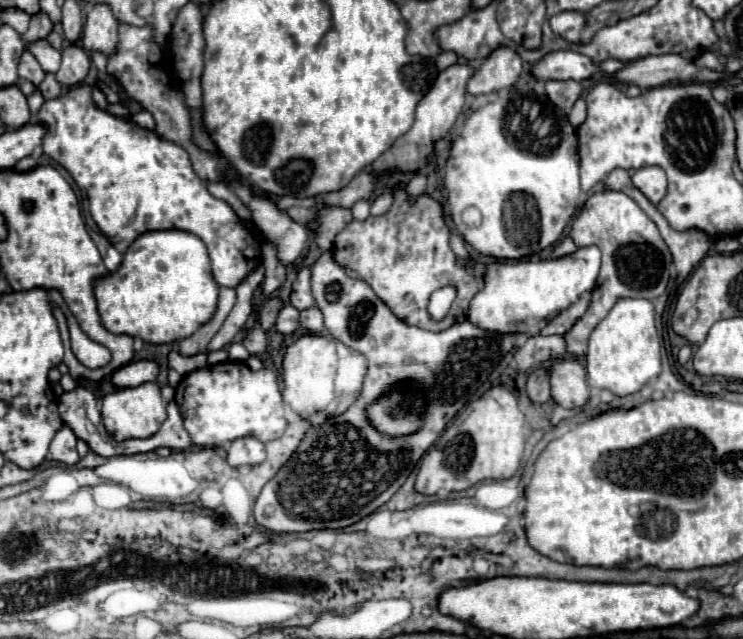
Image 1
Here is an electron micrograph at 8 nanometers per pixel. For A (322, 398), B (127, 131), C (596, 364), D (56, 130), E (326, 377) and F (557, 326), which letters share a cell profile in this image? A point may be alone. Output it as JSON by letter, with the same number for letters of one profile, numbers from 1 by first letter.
{"A":1,"B":2,"C":3,"D":2,"E":1,"F":4}

